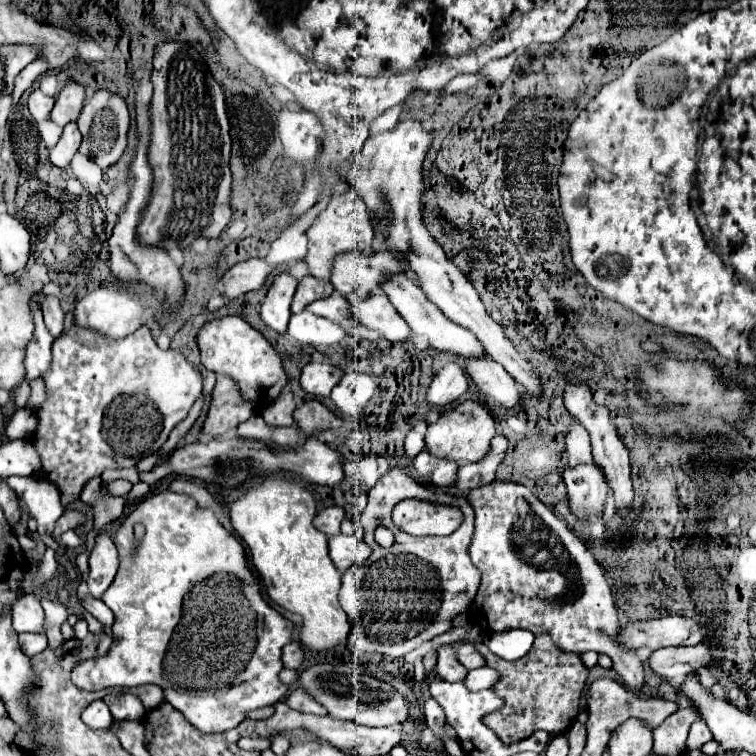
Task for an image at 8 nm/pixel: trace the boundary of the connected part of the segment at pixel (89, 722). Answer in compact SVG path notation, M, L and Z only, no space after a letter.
M102 700L92 702L84 712L82 712L82 720L86 726L90 726L92 730L108 730L114 722L112 714L108 712L108 706Z

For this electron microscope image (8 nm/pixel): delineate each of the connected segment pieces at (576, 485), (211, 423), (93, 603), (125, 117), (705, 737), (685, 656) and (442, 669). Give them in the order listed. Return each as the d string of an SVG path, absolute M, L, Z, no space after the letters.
M580 464L564 472L564 484L568 488L570 512L578 520L590 520L590 516L604 514L606 500L606 480L602 478L598 466Z
M218 376L202 432L208 436L230 434L250 416L254 416L254 406L240 396L236 382L228 376Z
M86 596L86 598L82 600L82 606L84 606L84 608L102 624L102 626L106 626L106 628L112 626L114 614L112 614L112 610L110 610L102 600L92 598L92 596Z
M98 90L82 108L78 118L78 128L82 132L80 152L90 156L98 166L108 168L118 162L128 146L128 130L130 130L130 112L126 100L110 90Z
M696 720L690 727L688 738L686 740L686 748L688 750L700 749L702 745L710 740L712 740L712 738L710 738L708 726L706 726L702 720Z
M696 644L682 648L660 648L654 650L648 658L648 666L654 674L664 676L666 680L678 684L682 682L682 674L690 674L690 670L700 670L712 662L712 644Z
M440 646L436 672L446 682L462 682L468 674L468 670L458 662L458 658L454 654L454 646Z

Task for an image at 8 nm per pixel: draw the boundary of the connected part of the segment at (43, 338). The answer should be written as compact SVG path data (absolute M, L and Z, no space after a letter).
M34 294L30 310L32 310L32 316L34 316L36 330L34 330L32 340L28 342L24 364L26 364L26 378L34 380L40 374L44 374L50 366L50 358L52 358L50 348L52 348L54 336L48 332L46 324L42 322L42 310L40 310L40 296L38 294Z

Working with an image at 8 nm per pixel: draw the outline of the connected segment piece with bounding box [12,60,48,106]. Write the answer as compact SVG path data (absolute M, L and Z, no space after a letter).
M34 60L34 62L30 62L30 64L28 64L20 74L18 74L16 84L14 84L14 94L12 94L14 106L18 104L18 100L20 100L22 92L24 92L24 90L28 90L28 88L34 84L34 80L36 80L38 76L42 76L46 70L48 70L46 62L42 62L42 60Z

